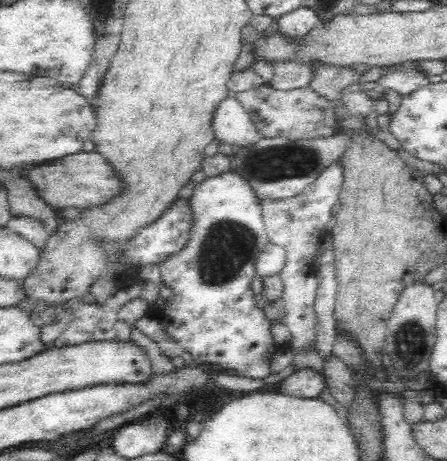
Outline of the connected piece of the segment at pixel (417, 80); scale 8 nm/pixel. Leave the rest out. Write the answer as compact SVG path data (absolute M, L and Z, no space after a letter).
M419 61L383 64L377 79L378 89L392 89L401 98L431 84L431 75L419 65Z

